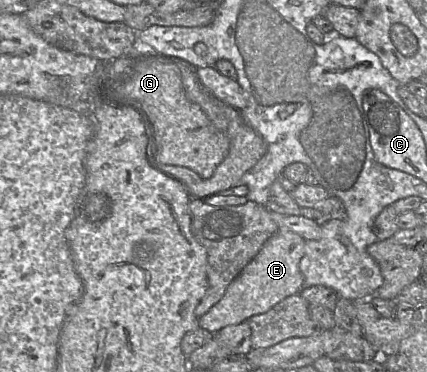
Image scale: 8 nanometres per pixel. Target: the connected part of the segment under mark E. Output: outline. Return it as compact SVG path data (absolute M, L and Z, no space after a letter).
M279 228L231 281L223 297L199 318L200 327L215 334L226 326L239 324L254 315L268 311L290 295L300 293L304 287L304 279L299 264L304 255L305 242L299 234Z

